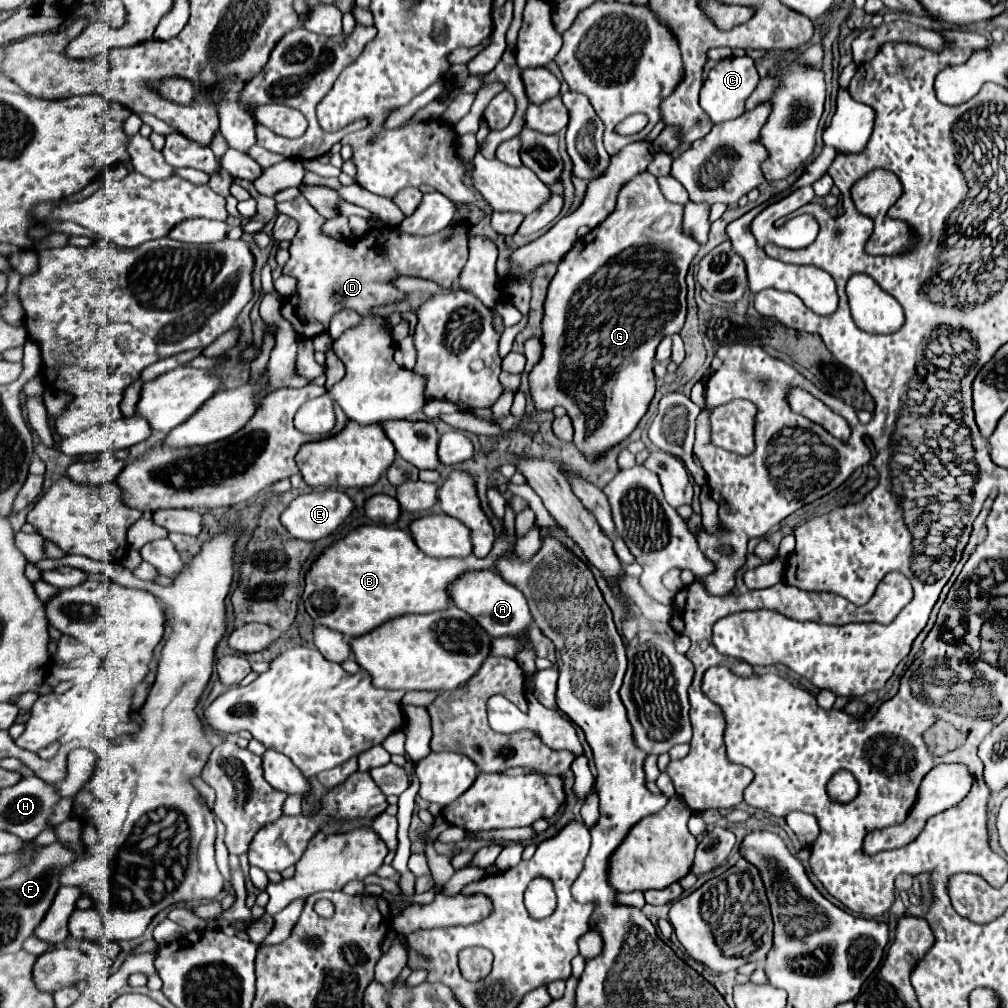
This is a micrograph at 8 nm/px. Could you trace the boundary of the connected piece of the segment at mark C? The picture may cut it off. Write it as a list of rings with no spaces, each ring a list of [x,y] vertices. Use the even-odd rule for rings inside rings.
[[[750,56],[720,60],[708,72],[708,78],[702,84],[702,90],[700,90],[700,106],[710,116],[710,120],[714,124],[726,122],[726,120],[732,120],[732,118],[738,118],[740,114],[744,114],[744,104],[750,98],[750,94],[754,92],[754,88],[758,86],[758,80],[760,80],[760,76],[758,76],[756,66],[754,66],[754,60]]]

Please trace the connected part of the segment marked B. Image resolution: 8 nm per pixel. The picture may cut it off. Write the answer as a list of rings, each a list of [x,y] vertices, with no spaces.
[[[385,524],[360,526],[360,528],[352,530],[346,538],[334,542],[330,548],[326,548],[320,554],[320,558],[312,564],[310,572],[306,574],[306,588],[302,594],[302,602],[304,602],[306,612],[312,616],[312,620],[316,624],[336,630],[336,632],[344,634],[346,638],[358,638],[358,636],[364,636],[364,634],[372,632],[374,628],[382,626],[390,618],[398,618],[404,614],[430,614],[436,610],[446,610],[452,604],[448,586],[460,574],[492,568],[496,558],[500,558],[500,554],[504,554],[514,544],[516,544],[516,534],[508,534],[506,528],[502,526],[502,532],[500,532],[492,552],[486,558],[476,558],[474,554],[470,554],[466,560],[430,558],[416,546],[414,538],[406,530],[398,530],[392,525],[386,526]]]

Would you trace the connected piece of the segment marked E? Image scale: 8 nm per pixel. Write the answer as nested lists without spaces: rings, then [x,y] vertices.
[[[328,488],[328,490],[308,492],[308,494],[294,498],[292,504],[282,512],[280,520],[294,538],[316,542],[326,536],[332,536],[336,532],[336,528],[346,522],[346,518],[352,514],[352,510],[354,510],[354,502],[350,500],[350,496],[346,492]]]

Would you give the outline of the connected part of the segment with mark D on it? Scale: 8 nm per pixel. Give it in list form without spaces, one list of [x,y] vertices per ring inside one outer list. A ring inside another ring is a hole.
[[[298,196],[290,202],[276,204],[278,212],[292,218],[302,218],[298,234],[290,242],[290,260],[282,268],[282,274],[296,278],[296,292],[290,296],[292,304],[282,304],[280,314],[296,330],[296,320],[300,320],[300,336],[314,338],[328,330],[334,314],[342,310],[354,310],[362,318],[372,316],[374,306],[398,304],[408,298],[406,292],[392,286],[392,280],[400,276],[424,278],[440,284],[442,288],[452,288],[468,260],[468,222],[452,222],[440,234],[430,234],[428,238],[416,238],[414,234],[404,234],[396,228],[372,228],[366,236],[358,238],[352,246],[348,240],[336,240],[322,232],[326,218],[320,218],[312,204]],[[452,232],[450,238],[446,234]],[[292,314],[292,316],[290,316]]]

